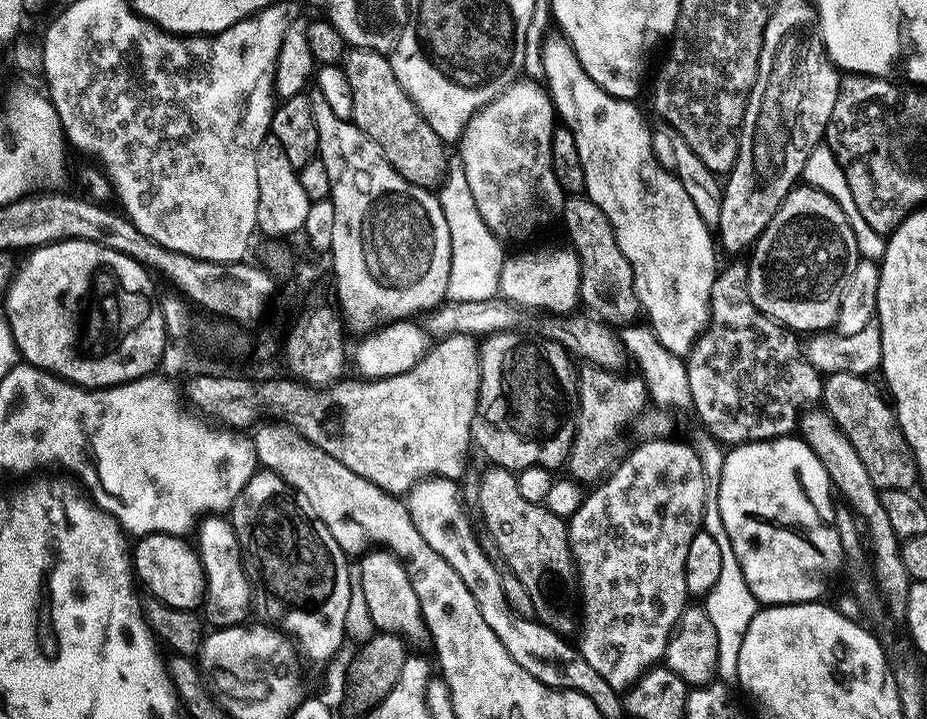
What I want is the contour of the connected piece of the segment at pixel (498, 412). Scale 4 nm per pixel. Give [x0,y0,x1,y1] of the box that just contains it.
[472,330,576,470]

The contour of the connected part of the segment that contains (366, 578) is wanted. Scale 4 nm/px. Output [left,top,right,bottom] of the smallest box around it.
[358,551,426,641]

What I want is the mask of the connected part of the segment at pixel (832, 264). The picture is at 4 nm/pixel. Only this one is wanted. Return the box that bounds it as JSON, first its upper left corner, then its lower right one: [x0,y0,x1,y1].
[747,186,862,334]

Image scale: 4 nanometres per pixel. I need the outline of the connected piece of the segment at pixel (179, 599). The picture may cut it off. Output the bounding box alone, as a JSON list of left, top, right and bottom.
[134,532,204,610]

